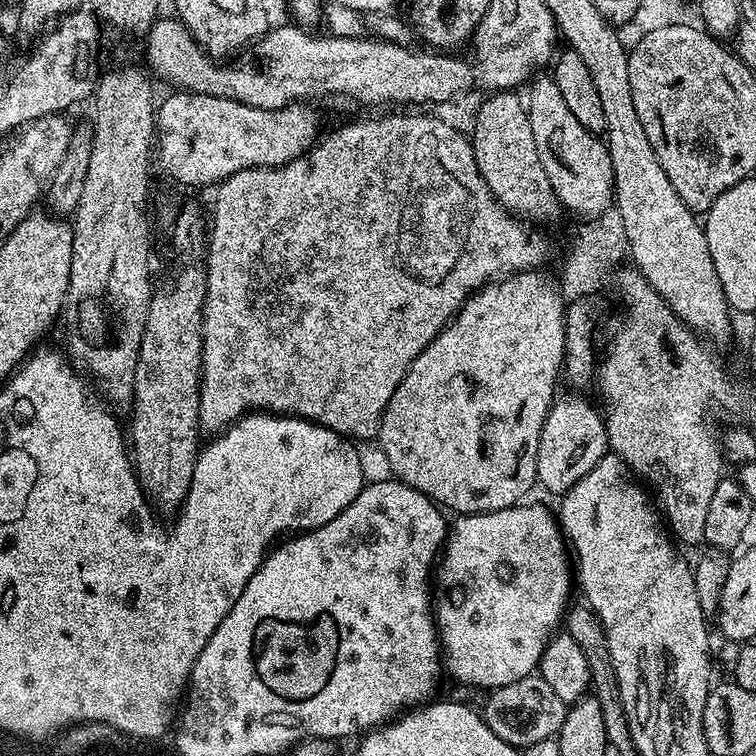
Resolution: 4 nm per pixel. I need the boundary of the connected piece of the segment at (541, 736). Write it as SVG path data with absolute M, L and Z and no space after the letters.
M533 674L522 678L518 682L510 682L510 686L489 691L488 701L482 707L484 721L502 738L505 742L523 750L529 744L542 742L555 737L559 733L566 706L554 690L550 690L550 685L538 674Z

